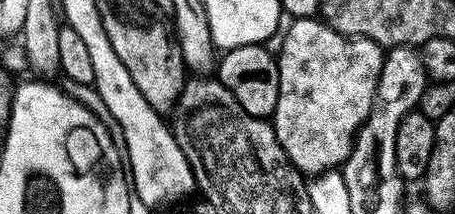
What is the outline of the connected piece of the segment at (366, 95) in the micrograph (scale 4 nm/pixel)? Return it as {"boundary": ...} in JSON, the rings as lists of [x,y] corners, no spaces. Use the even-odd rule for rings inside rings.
{"boundary":[[[322,18],[293,19],[289,31],[283,35],[284,44],[279,60],[279,92],[273,126],[281,149],[296,172],[307,177],[322,175],[325,171],[342,168],[349,157],[355,133],[369,117],[377,93],[377,81],[381,77],[384,48],[371,39],[353,39],[342,35],[323,22]]]}

